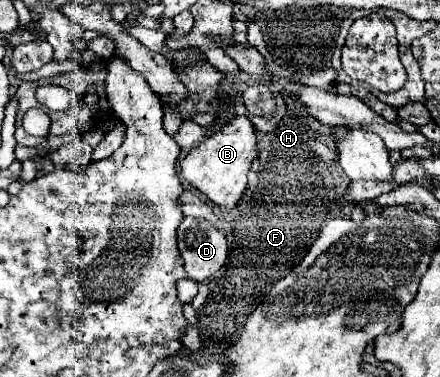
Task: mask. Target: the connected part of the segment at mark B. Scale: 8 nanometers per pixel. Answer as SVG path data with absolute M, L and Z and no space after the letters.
M245 115L233 117L187 153L187 157L181 161L181 177L185 177L185 181L197 191L207 195L215 205L231 209L245 191L247 173L257 155L257 131L253 123Z

